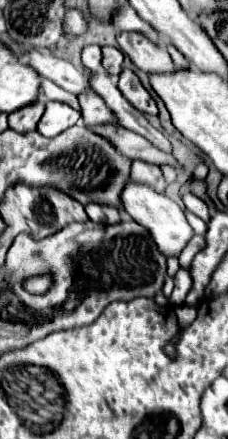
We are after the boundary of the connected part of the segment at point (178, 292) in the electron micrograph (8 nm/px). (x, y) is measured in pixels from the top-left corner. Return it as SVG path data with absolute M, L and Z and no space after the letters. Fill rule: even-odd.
M180 267L178 273L174 275L174 291L170 295L172 305L182 305L186 299L186 293L190 291L192 277L190 277L190 267Z

